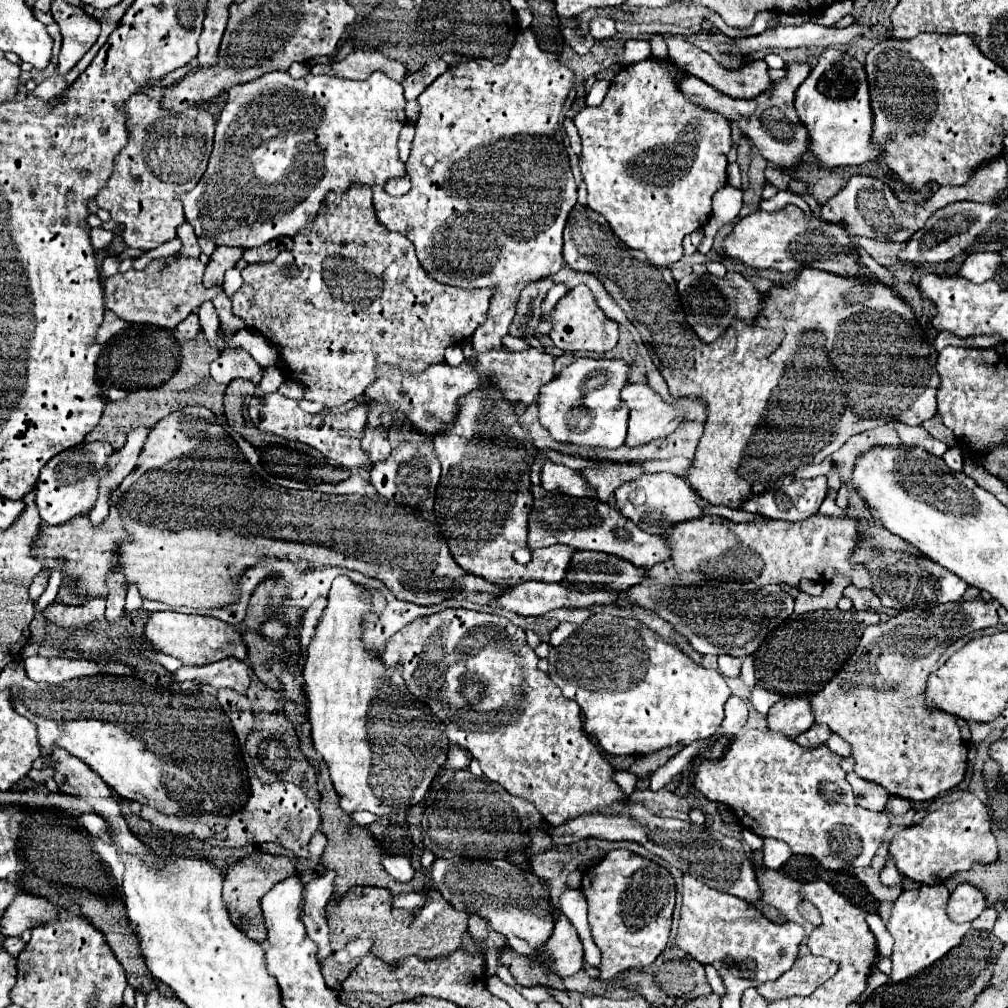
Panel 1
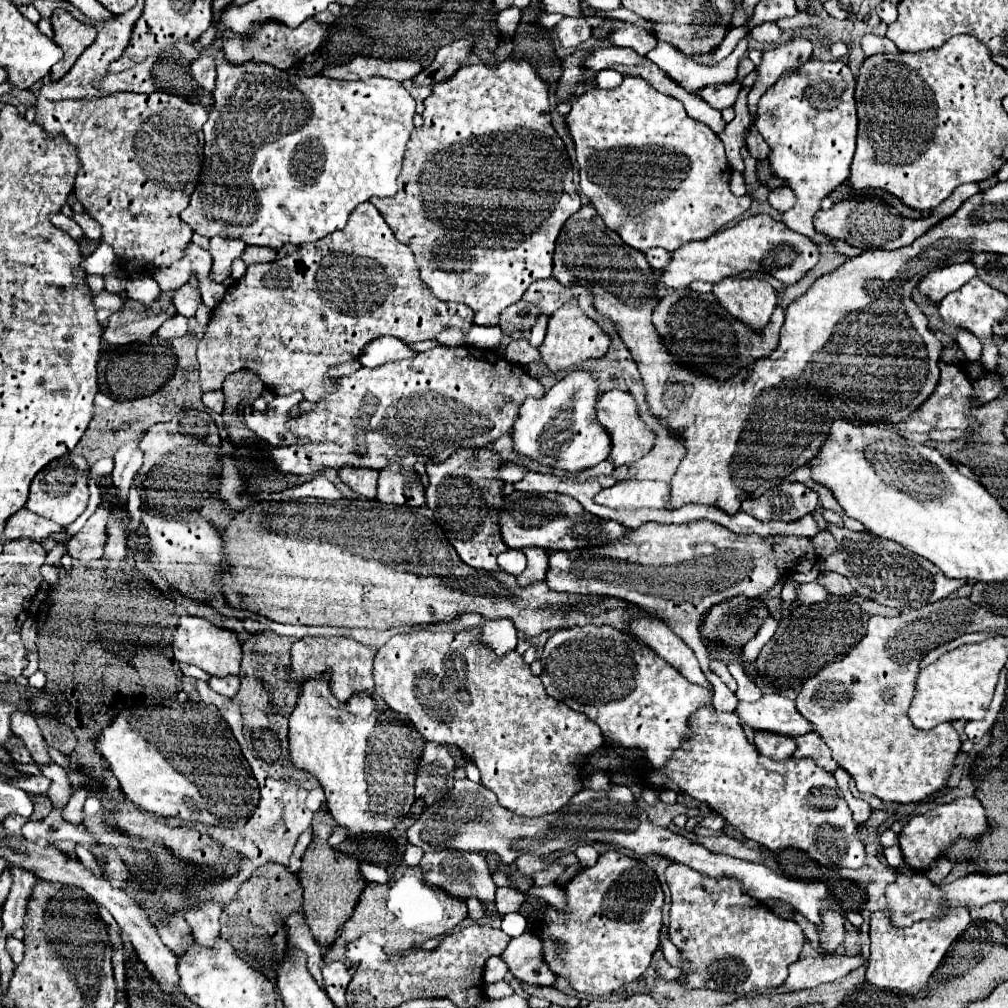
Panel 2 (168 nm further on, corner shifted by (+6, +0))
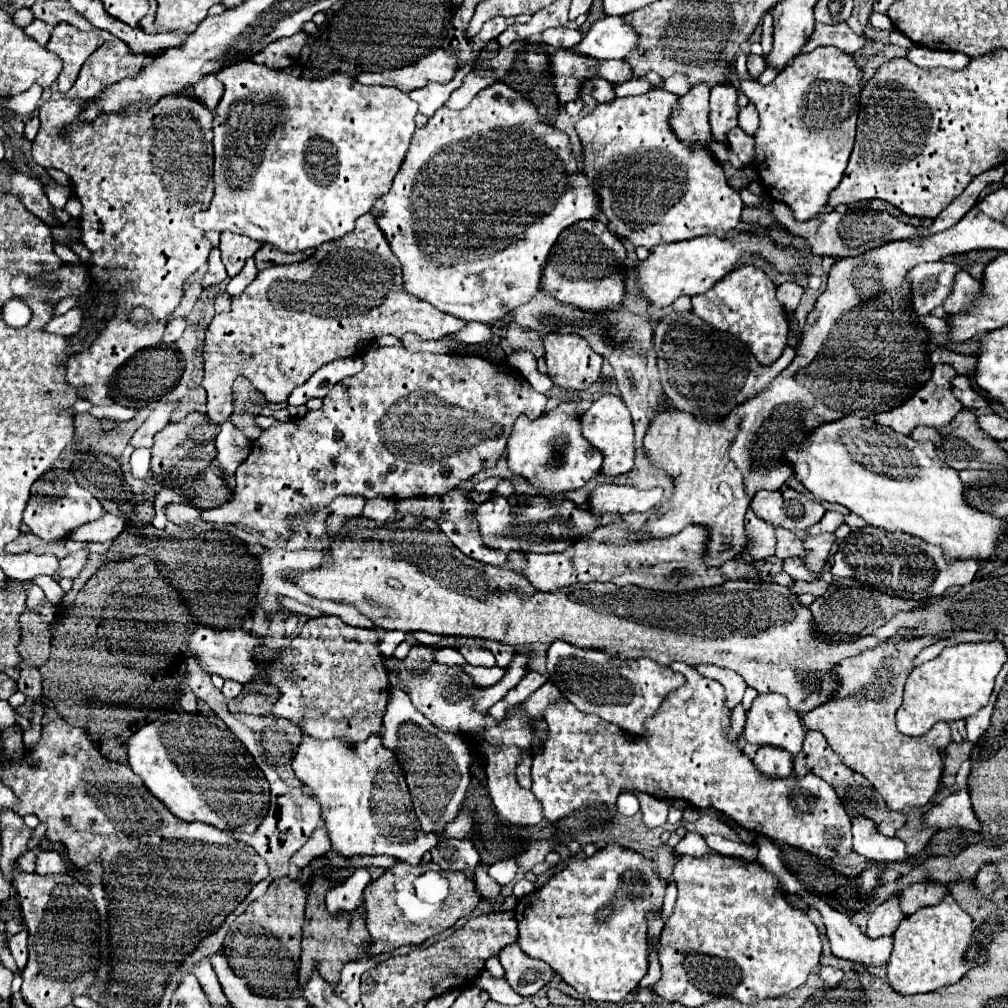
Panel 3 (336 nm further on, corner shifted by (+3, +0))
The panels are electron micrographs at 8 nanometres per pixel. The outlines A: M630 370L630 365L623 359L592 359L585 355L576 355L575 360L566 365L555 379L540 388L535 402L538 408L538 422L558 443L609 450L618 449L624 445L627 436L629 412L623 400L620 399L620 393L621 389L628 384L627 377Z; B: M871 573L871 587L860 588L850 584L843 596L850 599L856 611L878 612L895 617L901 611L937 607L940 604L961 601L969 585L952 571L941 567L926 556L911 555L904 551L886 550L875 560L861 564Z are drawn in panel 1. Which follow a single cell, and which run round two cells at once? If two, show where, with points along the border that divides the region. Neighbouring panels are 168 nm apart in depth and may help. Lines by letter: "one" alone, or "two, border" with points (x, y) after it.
A: one
B: two, border (870, 588), (884, 606), (892, 608), (897, 613)

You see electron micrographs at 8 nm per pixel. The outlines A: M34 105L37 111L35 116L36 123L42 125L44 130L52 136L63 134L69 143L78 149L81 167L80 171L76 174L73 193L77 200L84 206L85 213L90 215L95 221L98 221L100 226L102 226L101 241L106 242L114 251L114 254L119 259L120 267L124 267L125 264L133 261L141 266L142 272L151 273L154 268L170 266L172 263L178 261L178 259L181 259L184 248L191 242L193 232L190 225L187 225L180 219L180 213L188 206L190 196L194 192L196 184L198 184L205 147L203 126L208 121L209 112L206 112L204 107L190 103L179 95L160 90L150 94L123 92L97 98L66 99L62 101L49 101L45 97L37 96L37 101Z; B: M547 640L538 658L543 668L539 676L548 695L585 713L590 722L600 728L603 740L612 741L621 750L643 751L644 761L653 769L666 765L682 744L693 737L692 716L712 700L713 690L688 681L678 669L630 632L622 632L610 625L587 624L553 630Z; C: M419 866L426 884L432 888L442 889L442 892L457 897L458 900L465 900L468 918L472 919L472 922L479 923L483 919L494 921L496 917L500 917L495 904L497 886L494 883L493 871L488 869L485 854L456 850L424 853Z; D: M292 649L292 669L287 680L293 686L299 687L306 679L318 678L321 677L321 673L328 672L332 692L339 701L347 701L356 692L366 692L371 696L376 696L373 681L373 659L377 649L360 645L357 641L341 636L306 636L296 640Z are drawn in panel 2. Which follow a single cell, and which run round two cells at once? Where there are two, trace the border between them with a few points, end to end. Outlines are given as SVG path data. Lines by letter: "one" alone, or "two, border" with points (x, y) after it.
A: one
B: one
C: two, border (465, 900), (472, 896), (477, 898), (482, 903), (485, 918)
D: one

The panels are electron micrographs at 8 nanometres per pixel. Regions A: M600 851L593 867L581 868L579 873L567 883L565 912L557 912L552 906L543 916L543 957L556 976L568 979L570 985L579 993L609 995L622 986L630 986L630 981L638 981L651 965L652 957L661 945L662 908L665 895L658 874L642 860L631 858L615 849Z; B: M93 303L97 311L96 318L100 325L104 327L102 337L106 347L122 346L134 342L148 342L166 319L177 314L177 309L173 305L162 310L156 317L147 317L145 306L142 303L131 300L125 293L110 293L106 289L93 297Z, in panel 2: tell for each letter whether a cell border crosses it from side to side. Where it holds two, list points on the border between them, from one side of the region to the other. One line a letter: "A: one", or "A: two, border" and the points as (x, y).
A: one
B: two, border (131, 301), (128, 301), (120, 311), (114, 313), (106, 321), (104, 327)

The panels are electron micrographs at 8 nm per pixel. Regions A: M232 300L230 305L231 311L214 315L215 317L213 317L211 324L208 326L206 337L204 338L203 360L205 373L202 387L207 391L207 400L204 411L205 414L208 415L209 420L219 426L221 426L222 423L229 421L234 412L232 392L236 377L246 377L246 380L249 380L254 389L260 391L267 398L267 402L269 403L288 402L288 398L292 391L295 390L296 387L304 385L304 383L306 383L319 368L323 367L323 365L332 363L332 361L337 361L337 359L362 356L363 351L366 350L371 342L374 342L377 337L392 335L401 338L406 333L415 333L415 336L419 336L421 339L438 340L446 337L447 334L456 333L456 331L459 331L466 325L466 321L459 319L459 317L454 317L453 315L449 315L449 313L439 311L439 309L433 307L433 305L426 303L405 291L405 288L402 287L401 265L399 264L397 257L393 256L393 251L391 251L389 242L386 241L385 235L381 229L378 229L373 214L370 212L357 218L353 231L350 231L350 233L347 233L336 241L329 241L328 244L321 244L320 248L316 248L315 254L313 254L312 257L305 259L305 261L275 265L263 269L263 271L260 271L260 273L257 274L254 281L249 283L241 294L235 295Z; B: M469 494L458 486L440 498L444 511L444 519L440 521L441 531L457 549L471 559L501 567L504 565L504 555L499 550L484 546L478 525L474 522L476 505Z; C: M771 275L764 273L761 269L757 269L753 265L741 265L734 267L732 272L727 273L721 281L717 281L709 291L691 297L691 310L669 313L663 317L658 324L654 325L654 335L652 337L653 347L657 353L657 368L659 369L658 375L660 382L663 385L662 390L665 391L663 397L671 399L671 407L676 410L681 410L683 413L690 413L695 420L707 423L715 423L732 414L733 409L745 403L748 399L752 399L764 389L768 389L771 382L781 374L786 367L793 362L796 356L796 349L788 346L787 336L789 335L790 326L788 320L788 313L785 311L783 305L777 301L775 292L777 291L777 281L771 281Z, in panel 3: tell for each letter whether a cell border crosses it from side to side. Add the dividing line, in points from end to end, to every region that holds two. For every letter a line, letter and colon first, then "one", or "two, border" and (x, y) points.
A: one
B: one
C: two, border (692, 309), (698, 317), (717, 331), (734, 335), (760, 364), (771, 364), (788, 346)

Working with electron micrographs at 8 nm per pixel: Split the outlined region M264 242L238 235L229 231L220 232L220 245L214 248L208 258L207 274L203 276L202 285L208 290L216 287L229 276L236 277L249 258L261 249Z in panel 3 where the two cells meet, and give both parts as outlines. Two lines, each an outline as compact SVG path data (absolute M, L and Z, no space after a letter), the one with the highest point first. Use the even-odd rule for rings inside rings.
M229 231L220 232L219 250L221 260L225 264L230 278L236 277L245 266L249 258L254 258L255 253L261 249L264 242L238 235Z
M214 248L210 252L207 264L208 270L207 274L203 276L202 285L204 288L209 290L211 289L210 285L215 288L218 283L221 283L221 281L227 279L228 274L225 268L225 264L223 264L221 260L219 248Z

